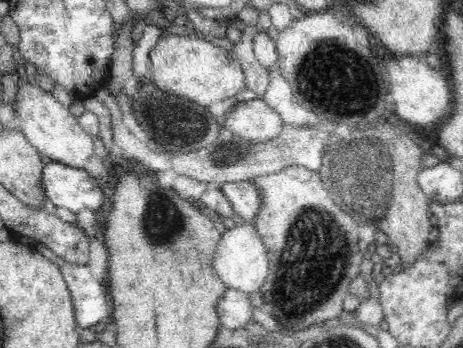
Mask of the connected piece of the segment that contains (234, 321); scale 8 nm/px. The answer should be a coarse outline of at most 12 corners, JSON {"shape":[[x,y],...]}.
{"shape":[[228,289],[217,305],[222,328],[251,322],[248,295]]}

